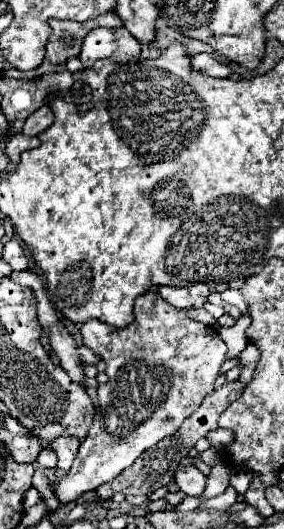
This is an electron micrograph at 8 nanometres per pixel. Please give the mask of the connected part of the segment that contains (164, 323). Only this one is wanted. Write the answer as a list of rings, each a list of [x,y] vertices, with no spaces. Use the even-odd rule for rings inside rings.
[[[153,290],[135,300],[135,322],[127,328],[111,328],[99,320],[89,320],[81,326],[85,346],[89,346],[107,364],[109,382],[97,388],[101,408],[95,412],[93,426],[79,446],[79,454],[71,472],[67,472],[53,490],[59,502],[75,502],[81,494],[97,490],[105,482],[111,482],[161,438],[173,436],[183,420],[189,418],[193,410],[197,410],[197,406],[201,406],[203,398],[213,390],[227,352],[225,342],[213,330],[215,328],[191,320],[185,310],[175,308]]]

